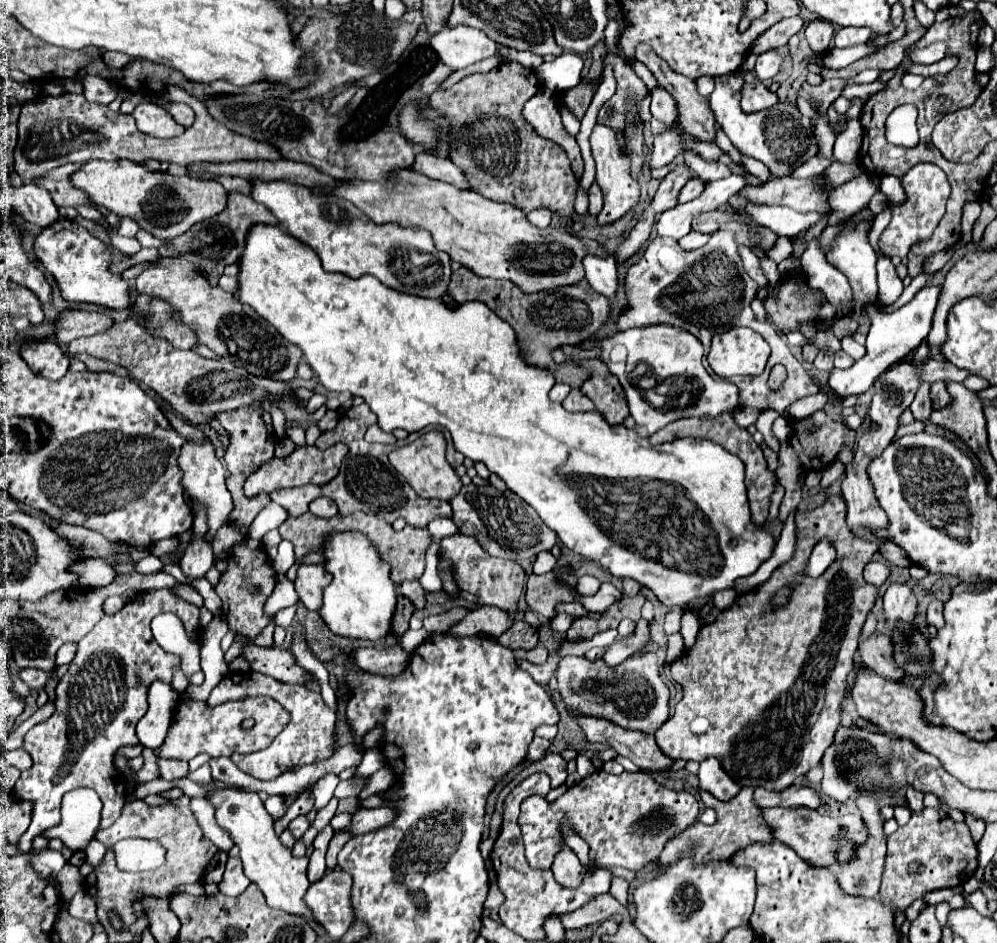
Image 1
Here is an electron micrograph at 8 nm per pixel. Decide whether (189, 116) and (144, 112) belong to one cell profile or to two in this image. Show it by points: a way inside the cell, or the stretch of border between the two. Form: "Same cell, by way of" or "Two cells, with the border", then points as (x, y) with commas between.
Two cells, with the border (165, 107), (166, 110), (173, 116), (173, 119), (175, 119), (177, 123), (180, 123), (181, 125), (183, 125), (184, 128), (186, 128)

